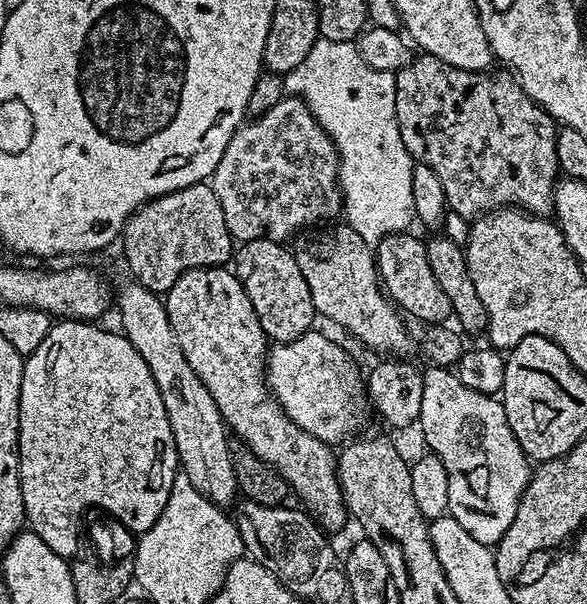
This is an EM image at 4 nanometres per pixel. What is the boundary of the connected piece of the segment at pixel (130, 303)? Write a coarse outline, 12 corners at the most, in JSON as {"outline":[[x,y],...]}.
{"outline":[[115,293],[170,418],[180,468],[212,504],[237,499],[230,432],[190,370],[164,301]]}

